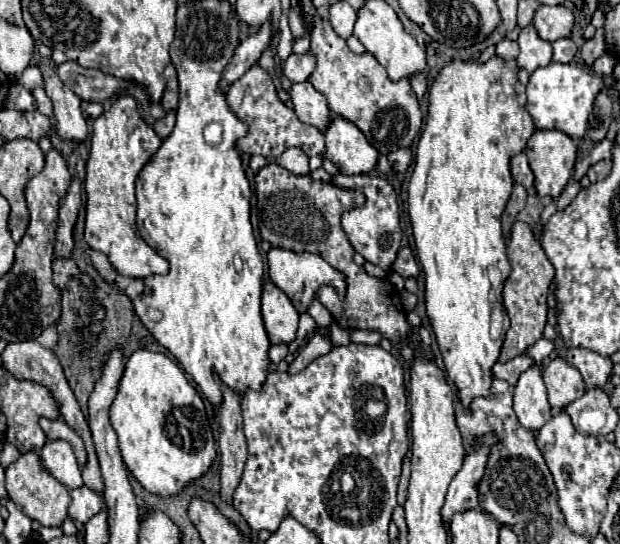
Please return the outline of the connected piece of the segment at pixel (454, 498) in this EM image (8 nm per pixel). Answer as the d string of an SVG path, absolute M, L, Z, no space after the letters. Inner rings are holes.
M487 435L481 439L481 447L467 455L463 461L461 471L453 477L447 497L445 497L445 505L441 507L441 521L447 525L449 519L453 517L453 513L457 511L467 511L467 509L475 509L479 505L479 497L477 497L477 483L485 471L485 459L489 455L489 447L497 441L495 435Z

